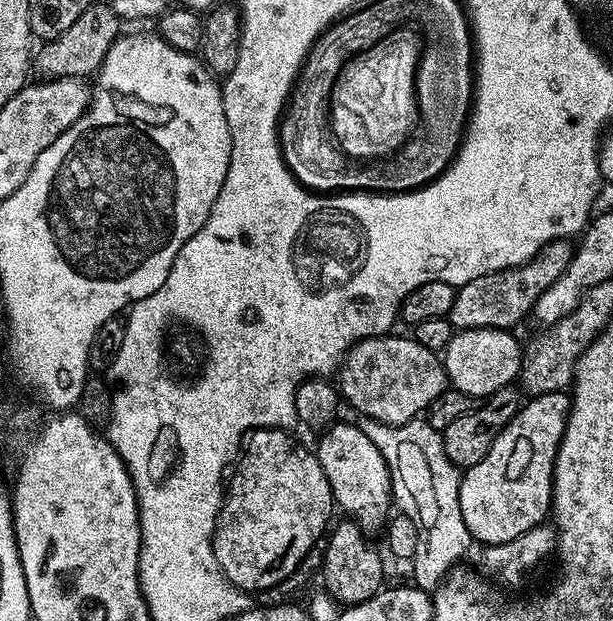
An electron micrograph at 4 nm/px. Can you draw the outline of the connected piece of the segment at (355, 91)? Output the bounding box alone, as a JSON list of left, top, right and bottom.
[330,28,423,159]

